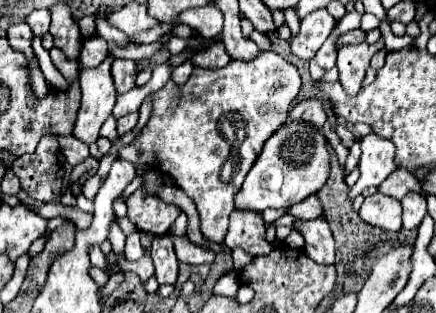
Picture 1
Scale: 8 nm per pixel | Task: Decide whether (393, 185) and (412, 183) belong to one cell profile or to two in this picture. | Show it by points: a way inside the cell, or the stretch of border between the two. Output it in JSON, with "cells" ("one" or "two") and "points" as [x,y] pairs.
{"cells":"one","points":[[401,181]]}

